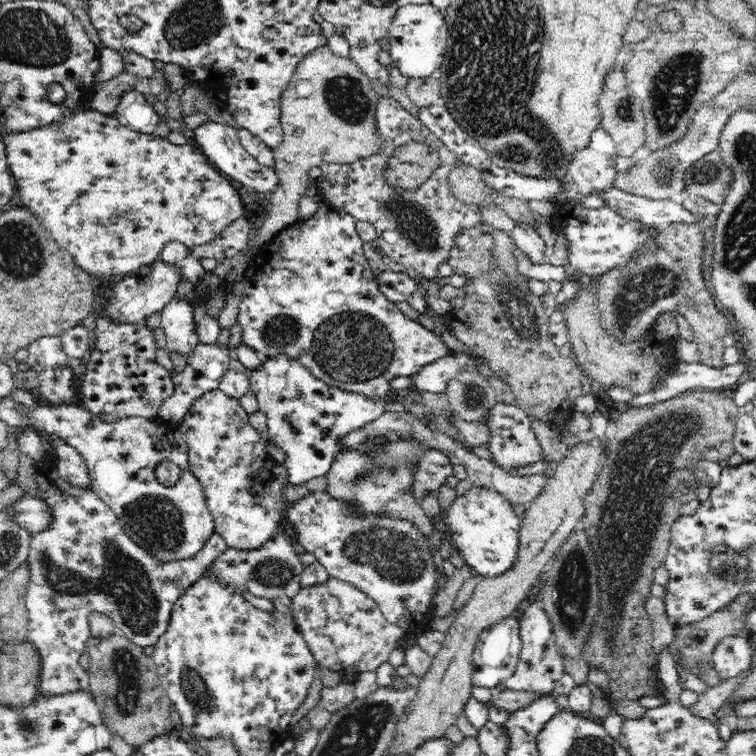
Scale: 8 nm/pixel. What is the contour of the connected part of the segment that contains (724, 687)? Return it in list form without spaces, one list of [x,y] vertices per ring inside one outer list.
[[[751,670],[744,672],[740,677],[731,678],[725,681],[720,681],[720,683],[713,687],[705,687],[702,692],[700,692],[700,697],[698,698],[695,705],[689,708],[690,713],[697,718],[712,718],[712,716],[721,708],[720,704],[728,698],[728,694],[732,690],[736,690],[738,684],[742,682],[742,678],[746,673],[750,673]]]

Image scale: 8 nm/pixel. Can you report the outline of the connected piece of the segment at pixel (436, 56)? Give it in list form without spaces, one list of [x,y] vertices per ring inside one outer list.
[[[430,3],[400,7],[387,30],[387,36],[390,40],[389,54],[392,64],[398,68],[398,72],[404,78],[423,79],[439,73],[446,52],[448,29],[444,13]]]

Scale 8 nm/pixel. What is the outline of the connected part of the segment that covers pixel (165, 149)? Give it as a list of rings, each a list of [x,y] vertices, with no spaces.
[[[91,108],[69,116],[64,121],[52,126],[26,132],[26,134],[5,136],[2,137],[2,140],[7,147],[8,163],[10,163],[14,176],[15,188],[25,204],[25,208],[35,213],[39,223],[50,232],[58,245],[66,248],[75,257],[76,262],[91,275],[121,279],[160,258],[161,251],[168,242],[178,240],[184,246],[205,244],[206,241],[213,240],[222,230],[225,230],[231,222],[245,218],[244,214],[248,212],[238,193],[238,186],[216,170],[202,153],[196,153],[195,147],[190,141],[184,146],[176,146],[176,144],[171,144],[168,139],[158,138],[153,134],[133,132],[118,123],[113,116],[106,116]]]

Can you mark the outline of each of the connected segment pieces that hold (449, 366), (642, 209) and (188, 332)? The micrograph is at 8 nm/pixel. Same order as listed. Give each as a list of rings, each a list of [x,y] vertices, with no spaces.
[[[450,353],[418,370],[417,374],[412,376],[412,386],[420,393],[444,393],[447,390],[447,383],[462,366],[474,365],[474,359],[464,353]]]
[[[616,188],[600,195],[607,200],[607,206],[616,212],[659,228],[669,224],[700,224],[698,214],[690,212],[672,199],[649,199]]]
[[[174,297],[158,312],[166,339],[166,350],[187,358],[202,343],[197,331],[195,303],[186,298]]]

